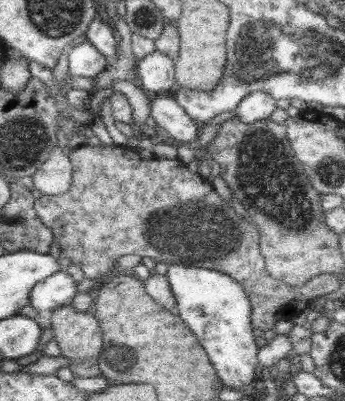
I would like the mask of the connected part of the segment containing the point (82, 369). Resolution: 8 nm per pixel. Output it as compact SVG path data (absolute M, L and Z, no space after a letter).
M73 306L55 309L51 317L54 340L60 345L62 354L70 360L69 369L76 377L96 377L101 375L98 355L104 339L101 338L101 326L92 313L81 313Z

